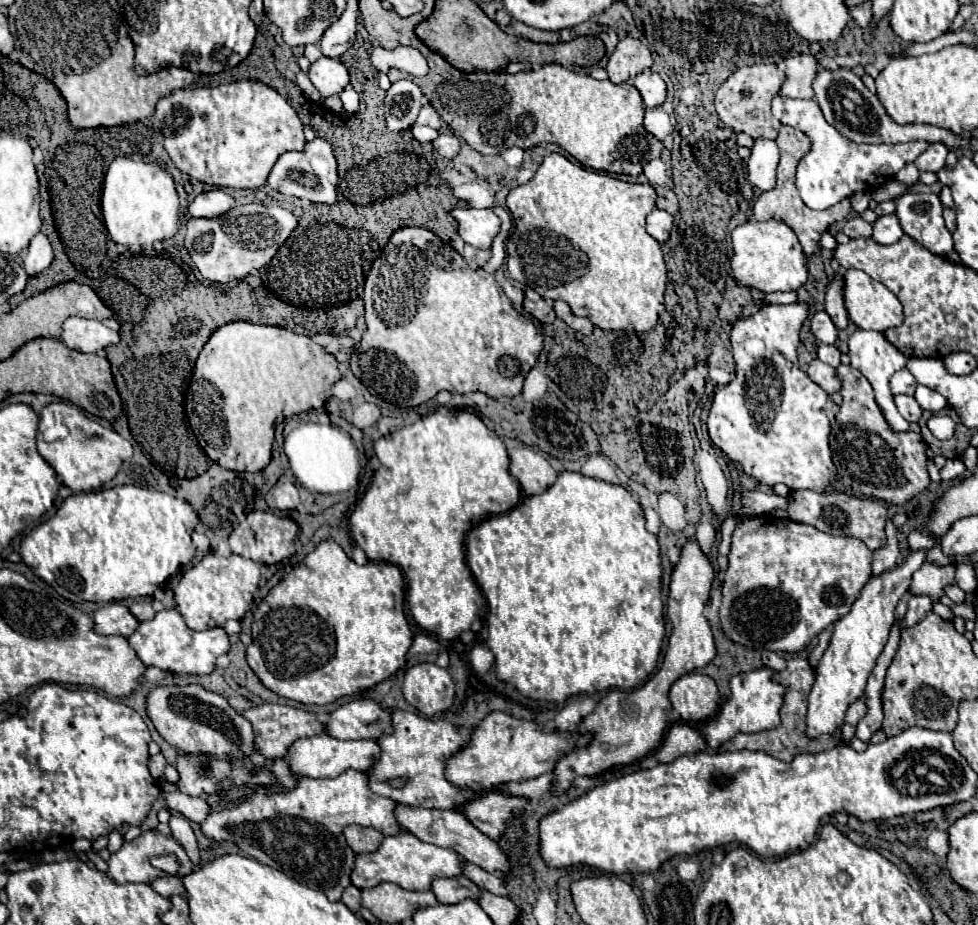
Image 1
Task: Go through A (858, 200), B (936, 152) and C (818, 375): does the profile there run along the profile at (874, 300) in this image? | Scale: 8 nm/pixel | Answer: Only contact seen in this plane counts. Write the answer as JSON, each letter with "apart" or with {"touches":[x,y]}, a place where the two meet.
{"A":"apart","B":"apart","C":"apart"}

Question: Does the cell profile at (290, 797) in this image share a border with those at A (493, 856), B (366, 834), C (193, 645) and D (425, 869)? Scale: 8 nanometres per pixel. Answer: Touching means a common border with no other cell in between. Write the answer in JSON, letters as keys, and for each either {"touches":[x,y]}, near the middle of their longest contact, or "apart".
{"A":{"touches":[396,818]},"B":{"touches":[362,826]},"C":"apart","D":{"touches":[352,869]}}

